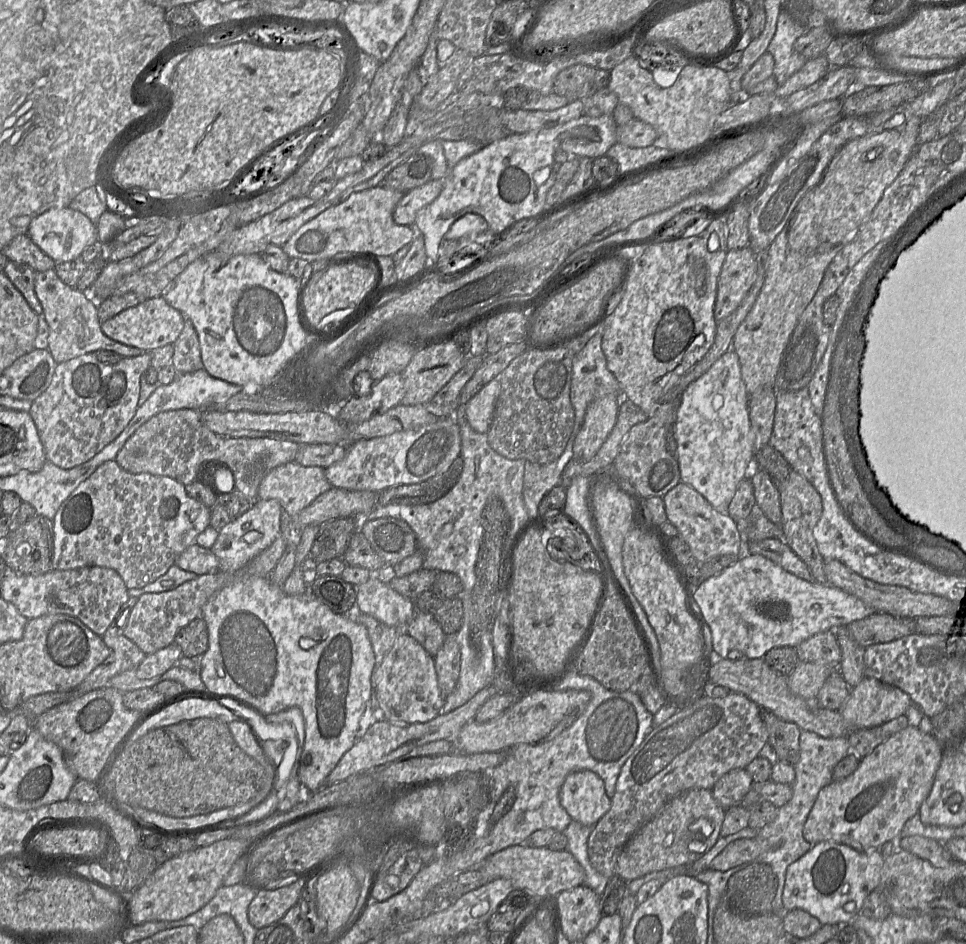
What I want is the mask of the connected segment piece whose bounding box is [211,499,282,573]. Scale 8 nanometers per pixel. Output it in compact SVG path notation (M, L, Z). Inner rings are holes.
M257 500L243 515L220 529L218 538L211 548L219 559L218 571L238 573L248 562L266 550L281 533L282 505L278 500Z

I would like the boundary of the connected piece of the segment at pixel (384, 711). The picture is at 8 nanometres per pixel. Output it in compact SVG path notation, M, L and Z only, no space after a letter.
M400 631L392 648L377 666L377 685L373 690L373 704L377 705L377 718L394 724L424 723L436 718L442 711L444 698L438 685L434 658L405 631Z

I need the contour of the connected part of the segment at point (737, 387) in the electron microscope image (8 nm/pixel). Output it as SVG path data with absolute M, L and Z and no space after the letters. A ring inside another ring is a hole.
M733 350L725 352L699 378L682 391L673 435L677 443L676 459L683 482L698 493L718 512L726 513L740 482L749 478L753 469L753 435L749 420L749 395L741 377L740 364Z

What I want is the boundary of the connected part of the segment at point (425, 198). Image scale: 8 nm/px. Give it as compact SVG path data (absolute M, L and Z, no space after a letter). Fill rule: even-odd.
M434 179L405 192L394 209L394 221L399 225L414 225L417 213L437 198L443 185L444 179Z

